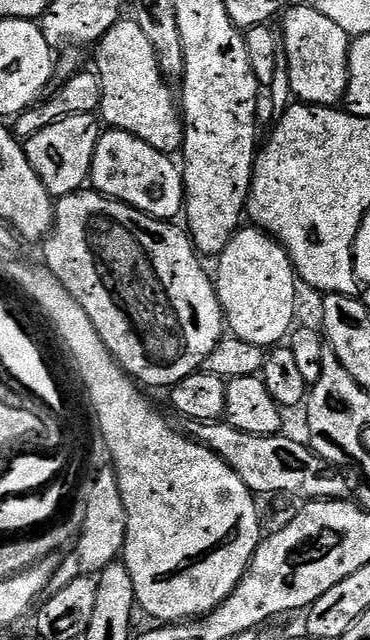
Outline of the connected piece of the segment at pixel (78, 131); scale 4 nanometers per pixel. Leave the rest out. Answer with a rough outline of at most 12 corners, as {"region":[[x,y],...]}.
{"region":[[77,114],[25,142],[51,197],[90,181],[101,124]]}

